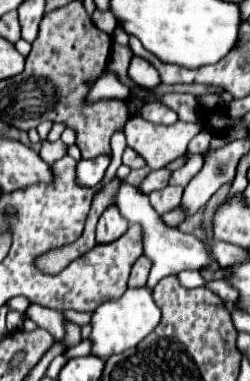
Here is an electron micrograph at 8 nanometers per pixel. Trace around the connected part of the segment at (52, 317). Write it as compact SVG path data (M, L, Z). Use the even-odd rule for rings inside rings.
M29 305L29 309L25 311L25 317L35 321L41 329L47 329L51 335L57 337L57 341L61 341L61 337L63 337L63 321L65 321L61 311L35 309L35 305Z

